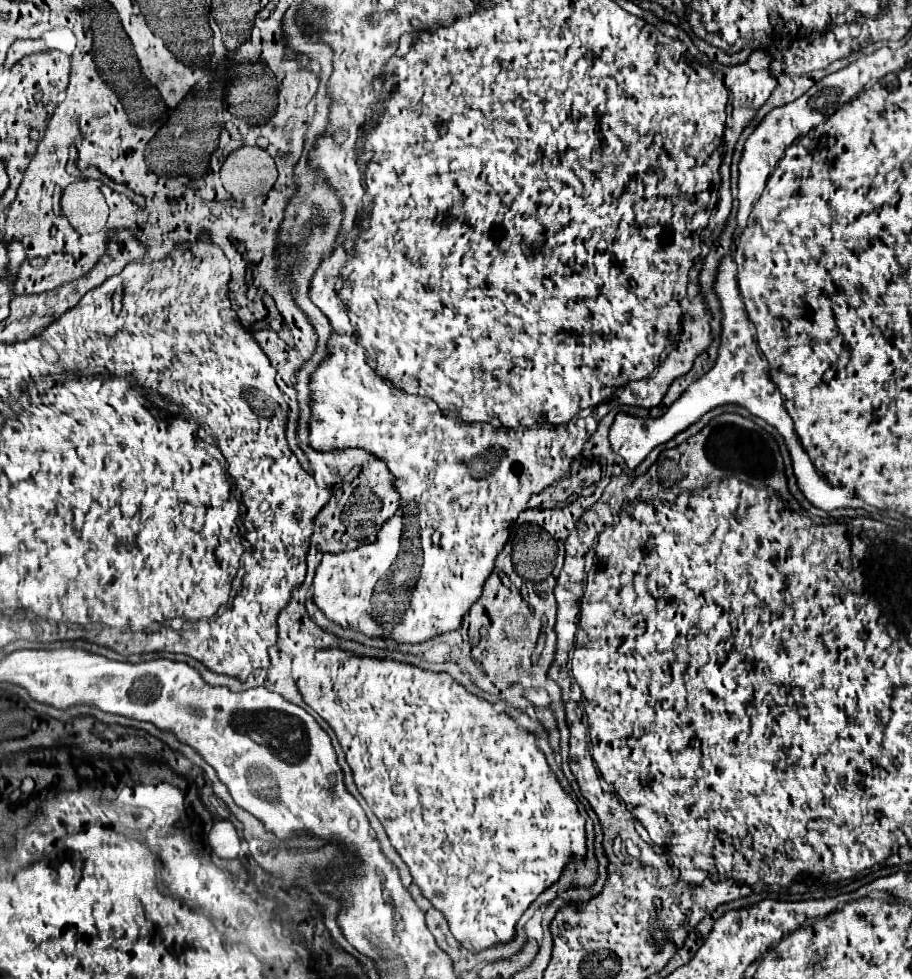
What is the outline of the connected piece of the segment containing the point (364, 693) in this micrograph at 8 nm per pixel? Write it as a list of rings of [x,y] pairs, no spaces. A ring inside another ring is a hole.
[[[325,648],[325,650],[305,650],[295,656],[295,668],[293,678],[297,684],[299,694],[303,696],[305,704],[309,704],[335,732],[347,764],[351,766],[353,780],[373,814],[383,824],[391,846],[397,850],[397,854],[407,864],[413,882],[421,888],[421,894],[447,918],[449,930],[455,936],[455,940],[467,948],[469,952],[481,952],[485,948],[491,948],[495,944],[505,944],[515,938],[515,926],[517,920],[523,916],[523,912],[535,902],[535,898],[551,888],[563,874],[565,866],[573,860],[585,860],[587,854],[587,840],[585,840],[585,820],[579,816],[575,802],[571,796],[563,790],[559,780],[555,778],[553,770],[549,768],[545,754],[537,746],[537,736],[529,732],[523,726],[517,726],[513,718],[509,718],[503,710],[499,712],[493,704],[489,704],[485,698],[471,694],[465,686],[455,682],[447,672],[431,672],[423,670],[405,662],[397,662],[391,658],[379,660],[369,656],[359,656],[353,652],[345,652],[339,648]]]

